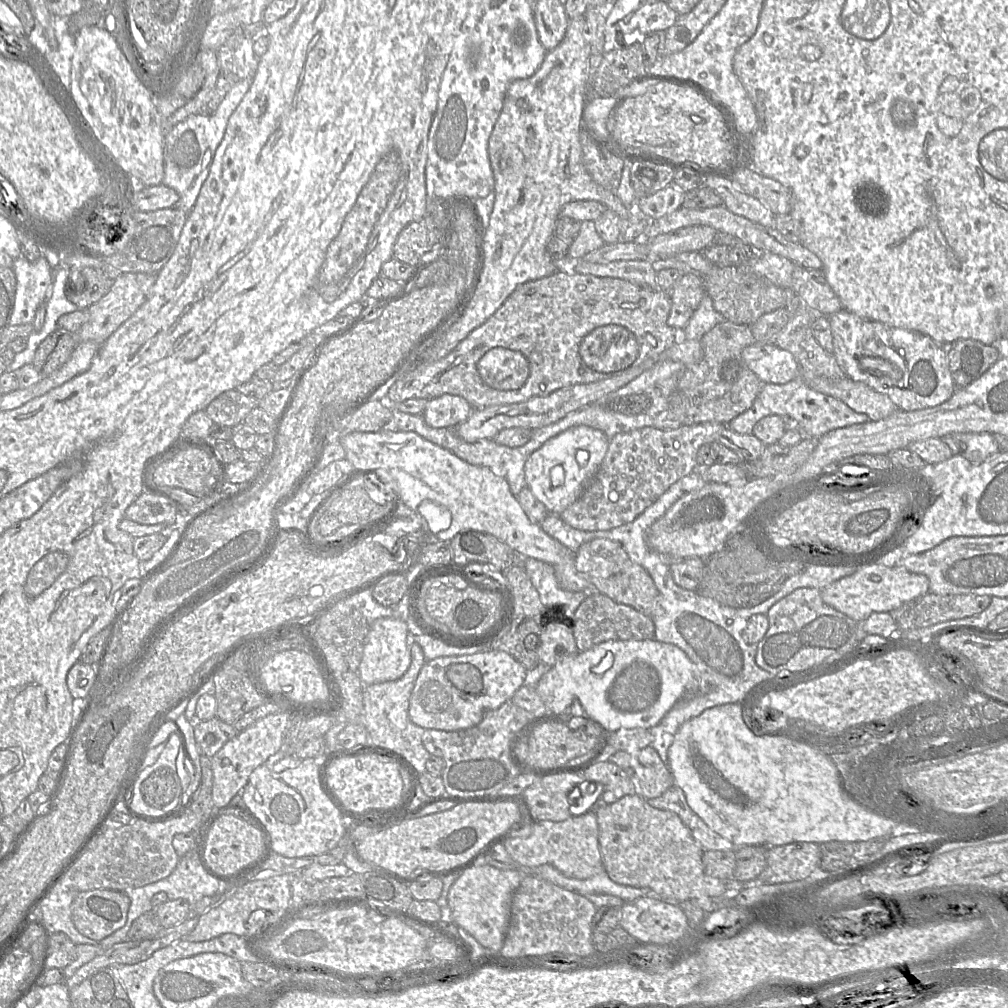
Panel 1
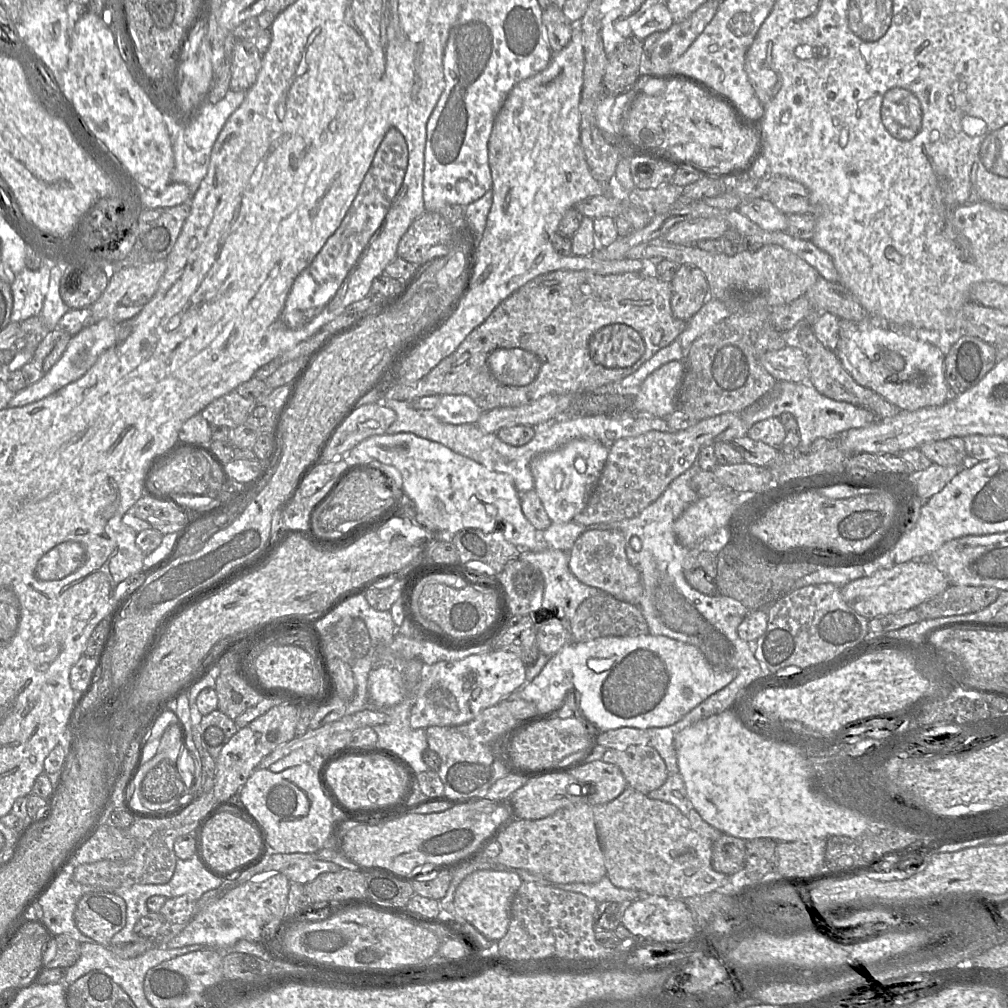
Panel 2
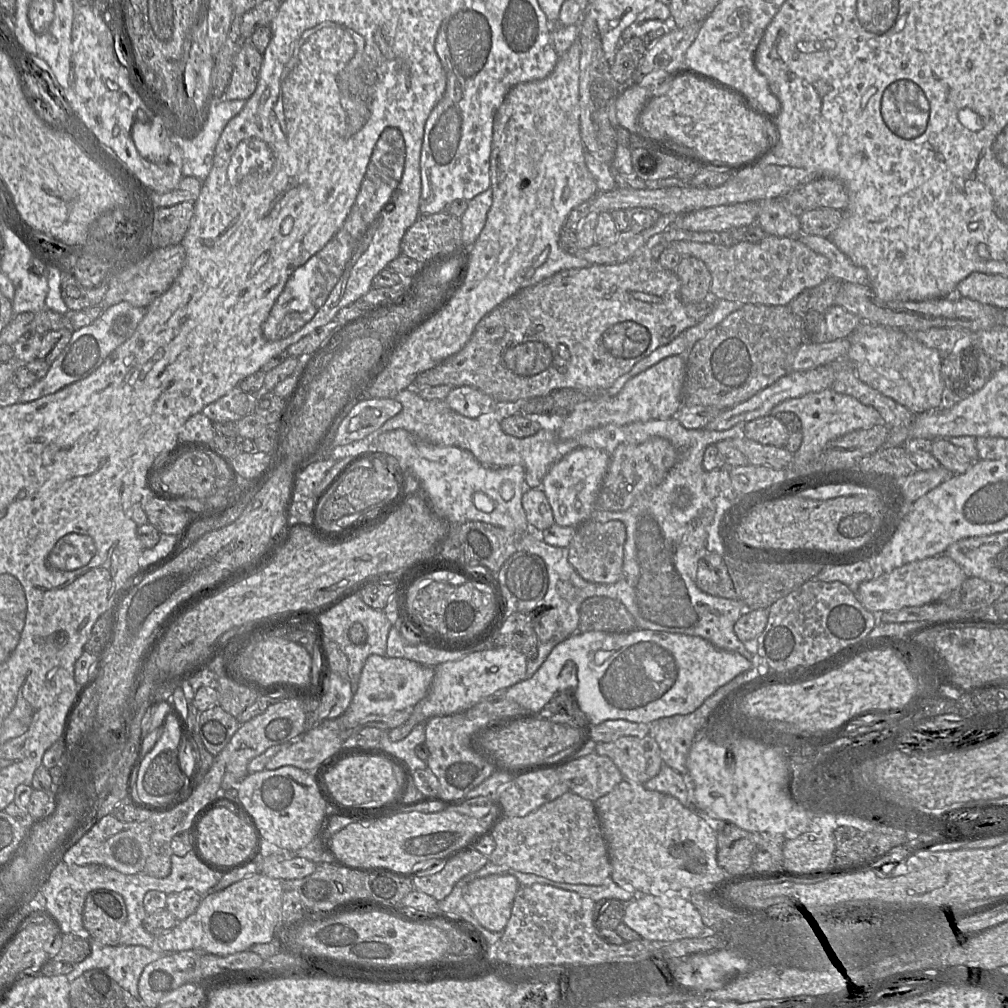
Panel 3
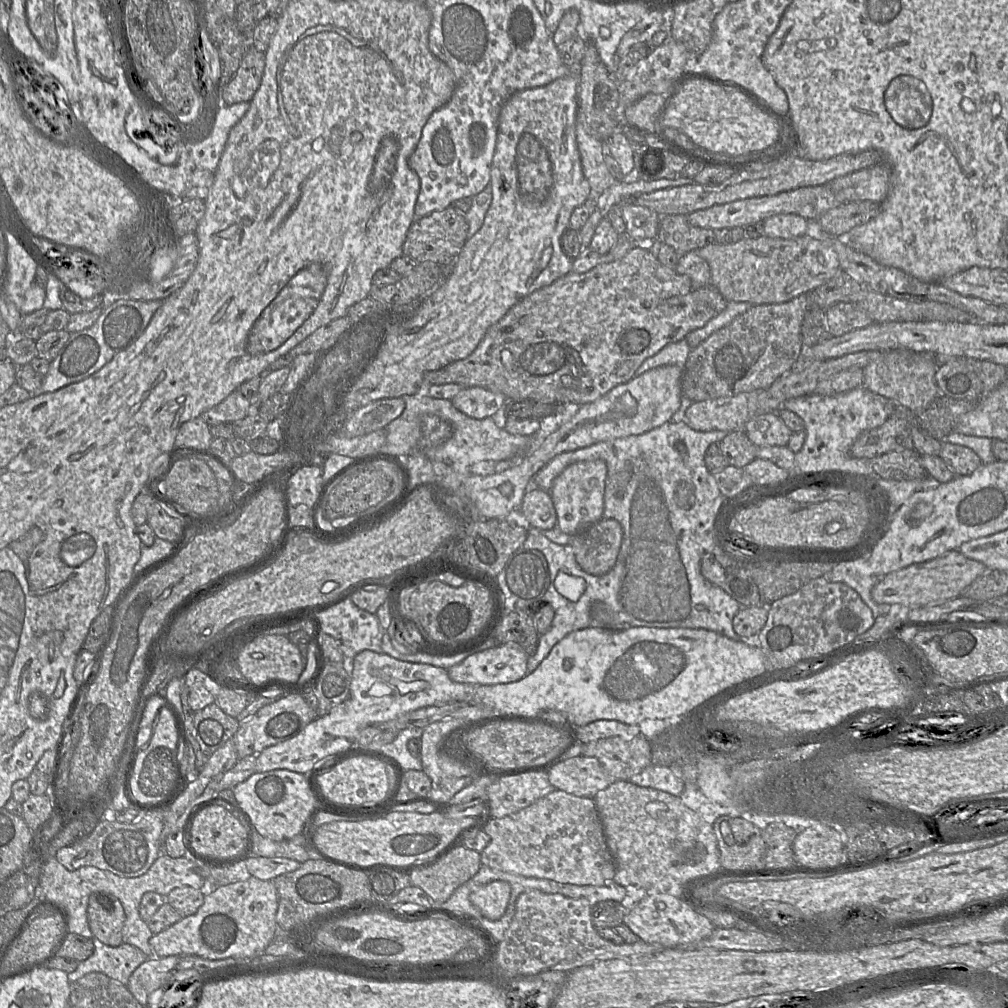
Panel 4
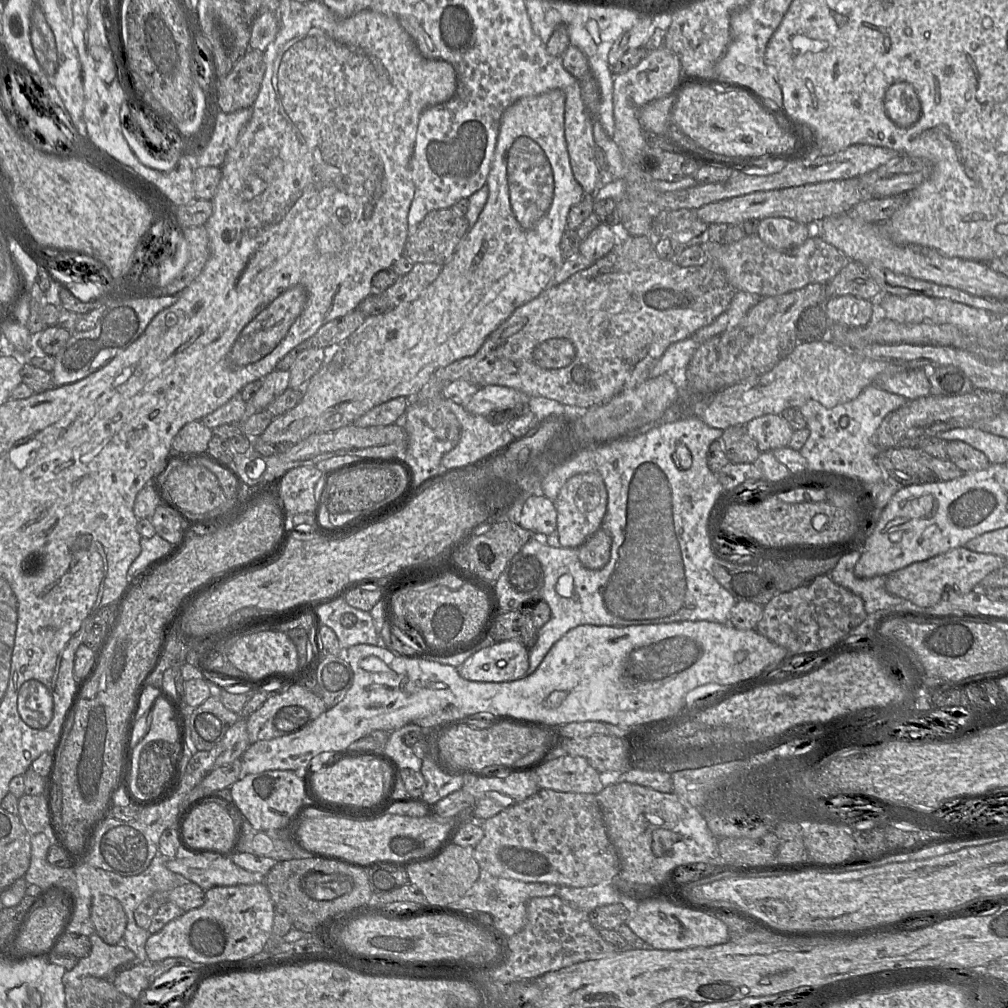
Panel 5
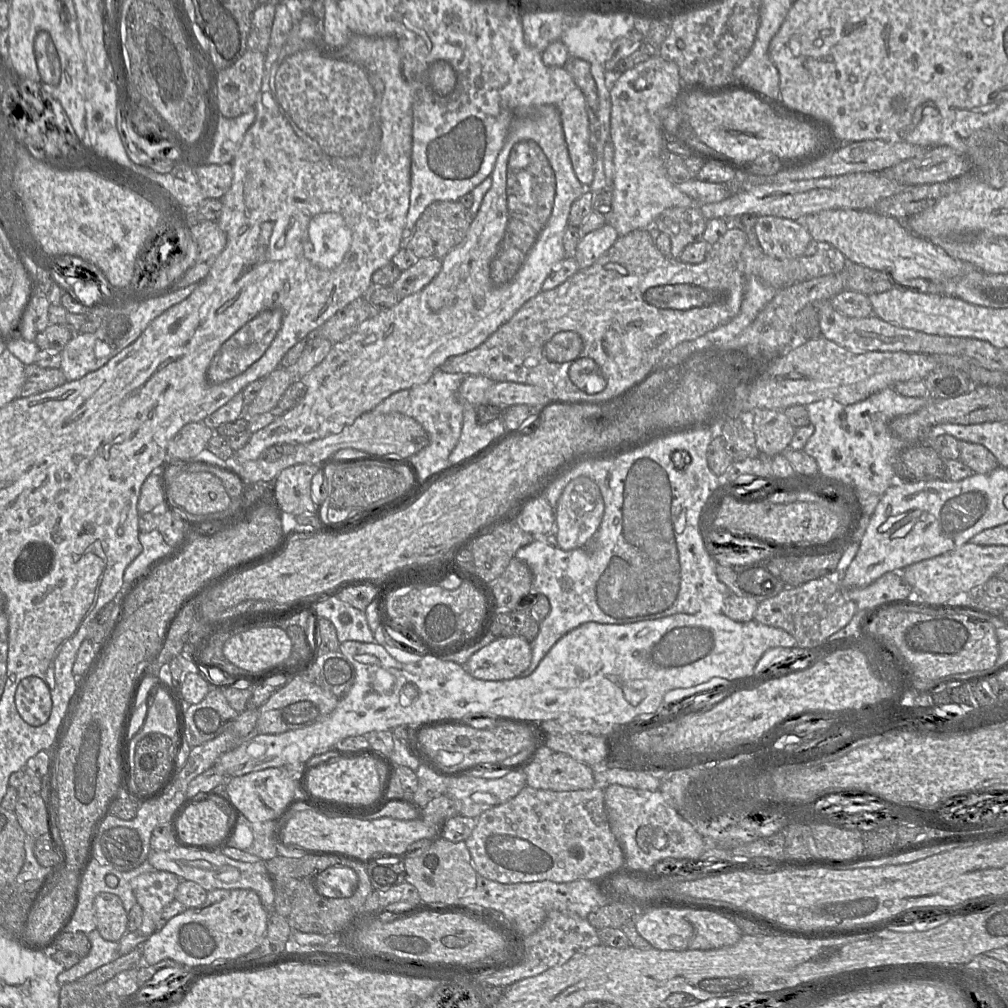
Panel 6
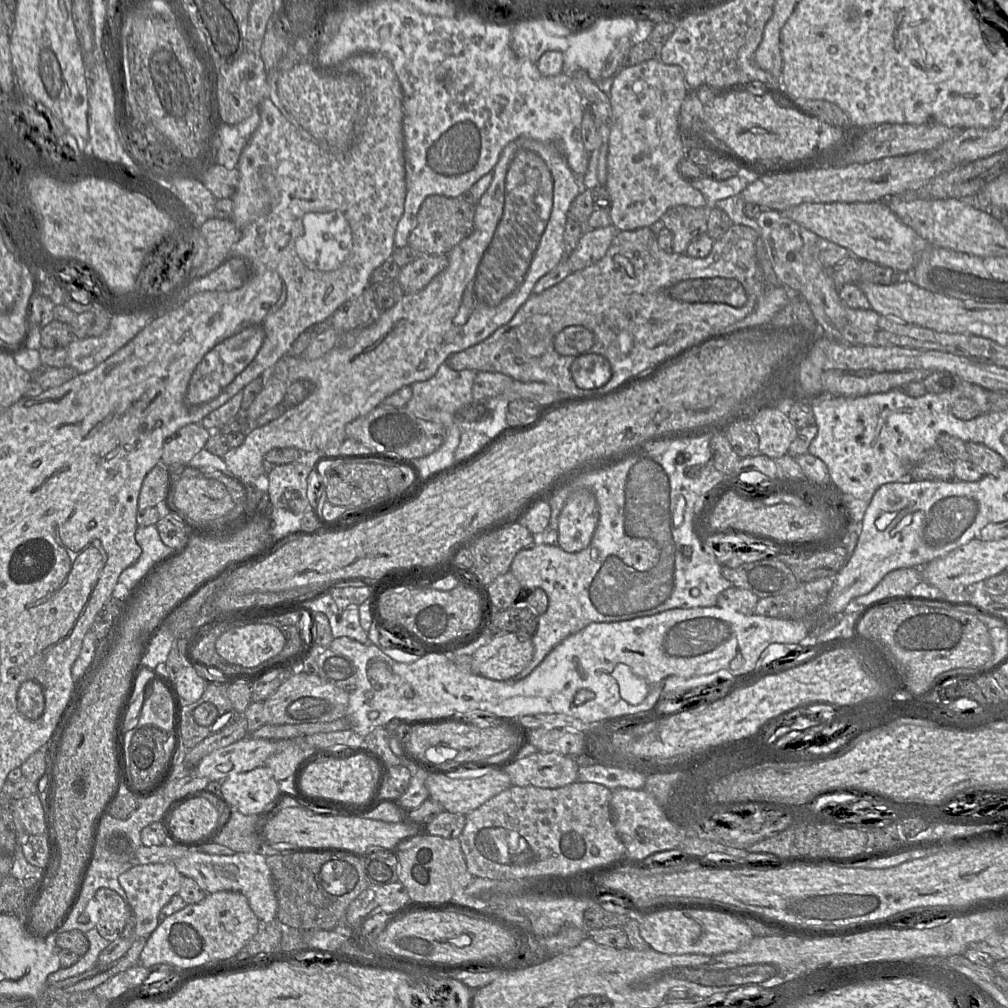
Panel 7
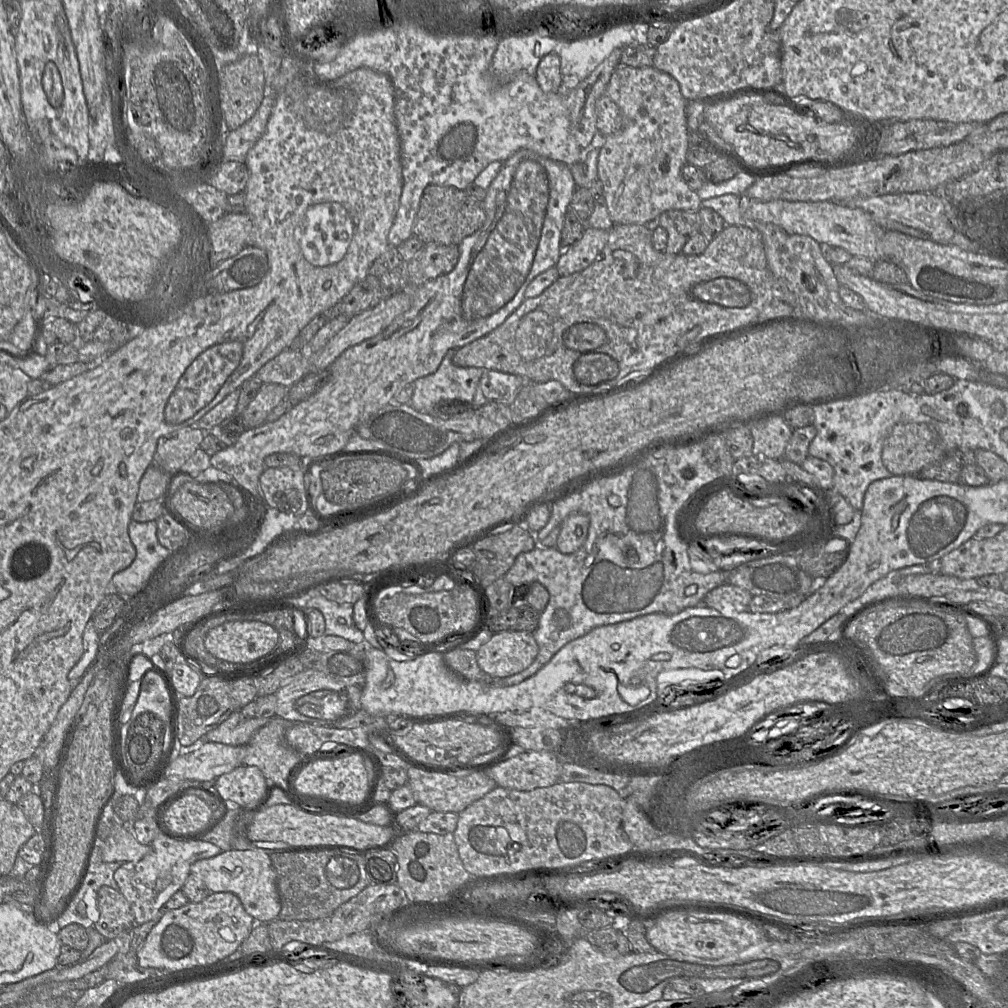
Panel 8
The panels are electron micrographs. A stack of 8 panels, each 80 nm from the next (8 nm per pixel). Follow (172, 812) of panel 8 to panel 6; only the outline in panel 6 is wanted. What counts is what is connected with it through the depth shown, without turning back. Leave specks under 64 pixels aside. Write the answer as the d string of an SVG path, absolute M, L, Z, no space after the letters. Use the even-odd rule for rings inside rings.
M211 800L187 807L177 822L182 840L196 844L223 844L227 841L231 826L228 811Z

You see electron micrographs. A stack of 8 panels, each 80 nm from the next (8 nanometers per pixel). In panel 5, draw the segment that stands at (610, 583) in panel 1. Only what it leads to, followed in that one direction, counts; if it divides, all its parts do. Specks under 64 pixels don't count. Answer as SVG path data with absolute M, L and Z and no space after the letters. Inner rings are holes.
M600 528L578 548L579 559L588 569L602 569L610 561L611 546L609 532Z

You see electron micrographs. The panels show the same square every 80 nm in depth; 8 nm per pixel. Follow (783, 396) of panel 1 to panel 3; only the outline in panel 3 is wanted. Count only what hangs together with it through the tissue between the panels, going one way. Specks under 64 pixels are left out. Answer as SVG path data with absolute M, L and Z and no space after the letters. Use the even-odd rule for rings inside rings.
M832 389L808 393L799 398L788 399L775 406L769 415L776 416L780 412L792 412L798 416L802 425L802 443L793 454L795 465L806 465L816 459L826 444L848 433L866 430L876 425L883 424L880 413L871 406L866 406L856 398L840 394Z

